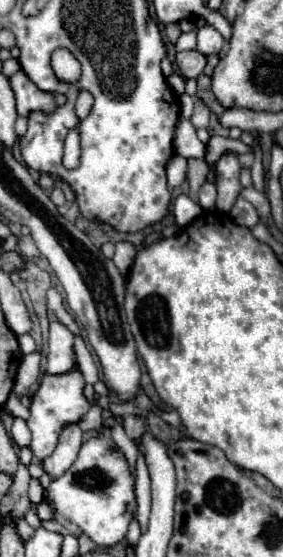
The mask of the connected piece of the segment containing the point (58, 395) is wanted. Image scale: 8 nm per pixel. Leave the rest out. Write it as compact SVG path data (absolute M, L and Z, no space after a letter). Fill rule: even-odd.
M74 366L74 370L68 370L66 374L56 374L56 376L42 374L40 386L32 396L30 418L28 418L28 428L32 432L30 448L32 448L34 456L38 456L40 460L44 460L46 456L50 456L54 452L62 428L68 424L80 422L80 418L90 410L90 402L84 396L84 386L86 386L86 380L78 366Z

